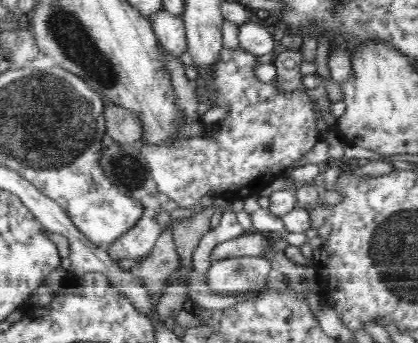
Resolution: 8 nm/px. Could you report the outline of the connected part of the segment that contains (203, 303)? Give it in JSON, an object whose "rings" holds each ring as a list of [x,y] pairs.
{"rings":[[[192,269],[191,273],[187,276],[187,287],[189,290],[188,298],[203,309],[222,310],[223,307],[234,306],[236,295],[238,295],[220,295],[214,293],[208,287],[208,283],[206,283],[206,274],[199,273],[196,269]]]}

